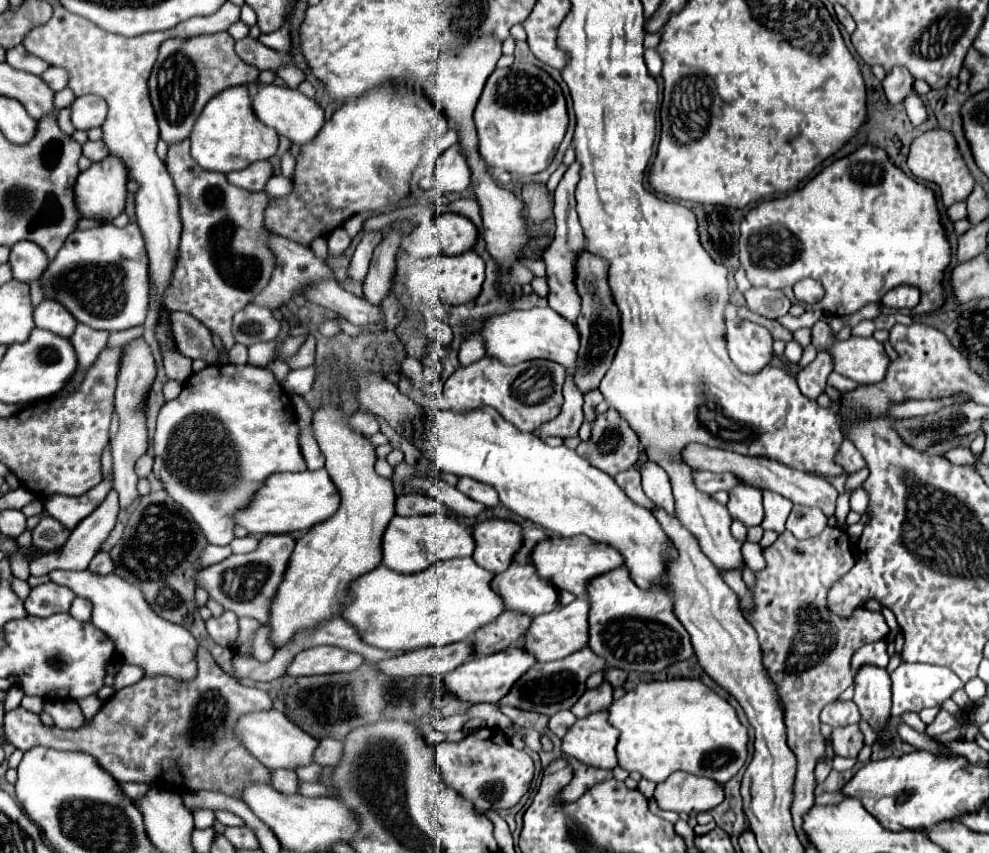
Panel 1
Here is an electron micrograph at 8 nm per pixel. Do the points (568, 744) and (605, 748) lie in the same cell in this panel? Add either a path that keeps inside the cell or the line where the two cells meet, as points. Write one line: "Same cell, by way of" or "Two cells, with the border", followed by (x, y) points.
Same cell, by way of (604, 752)

